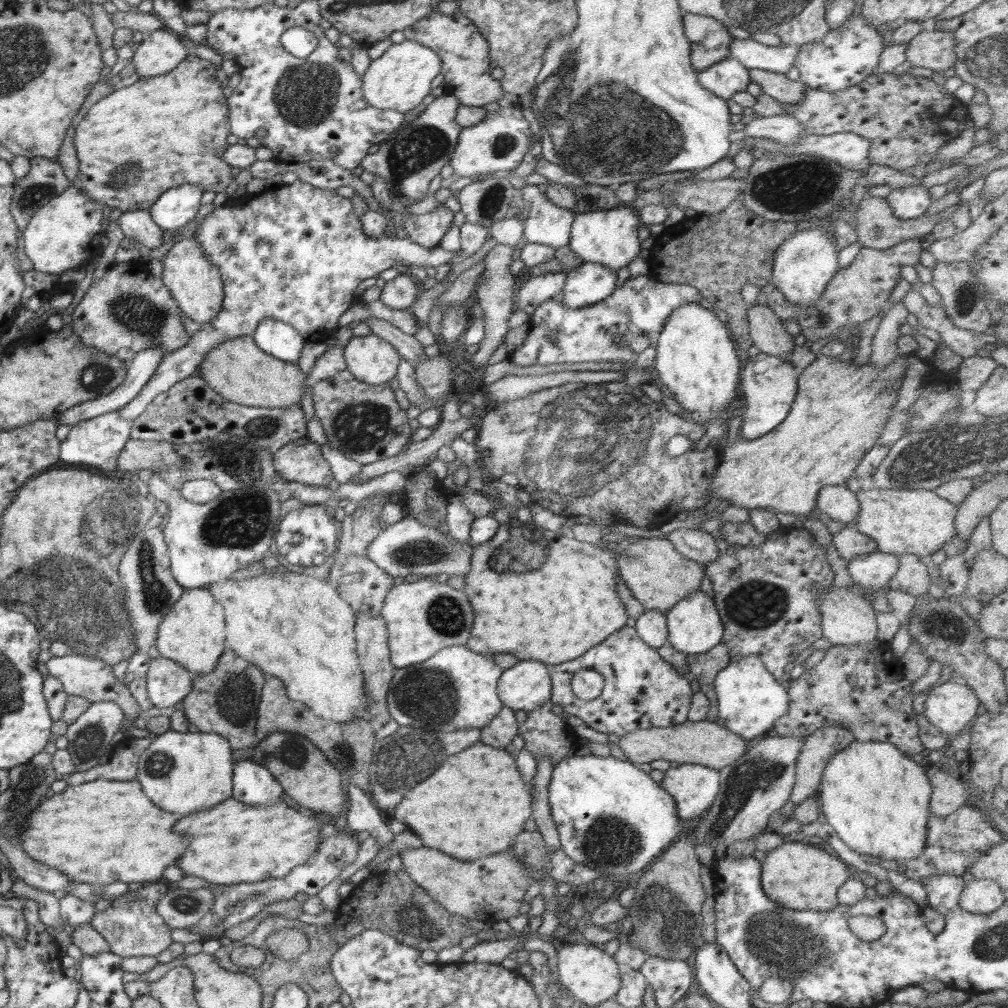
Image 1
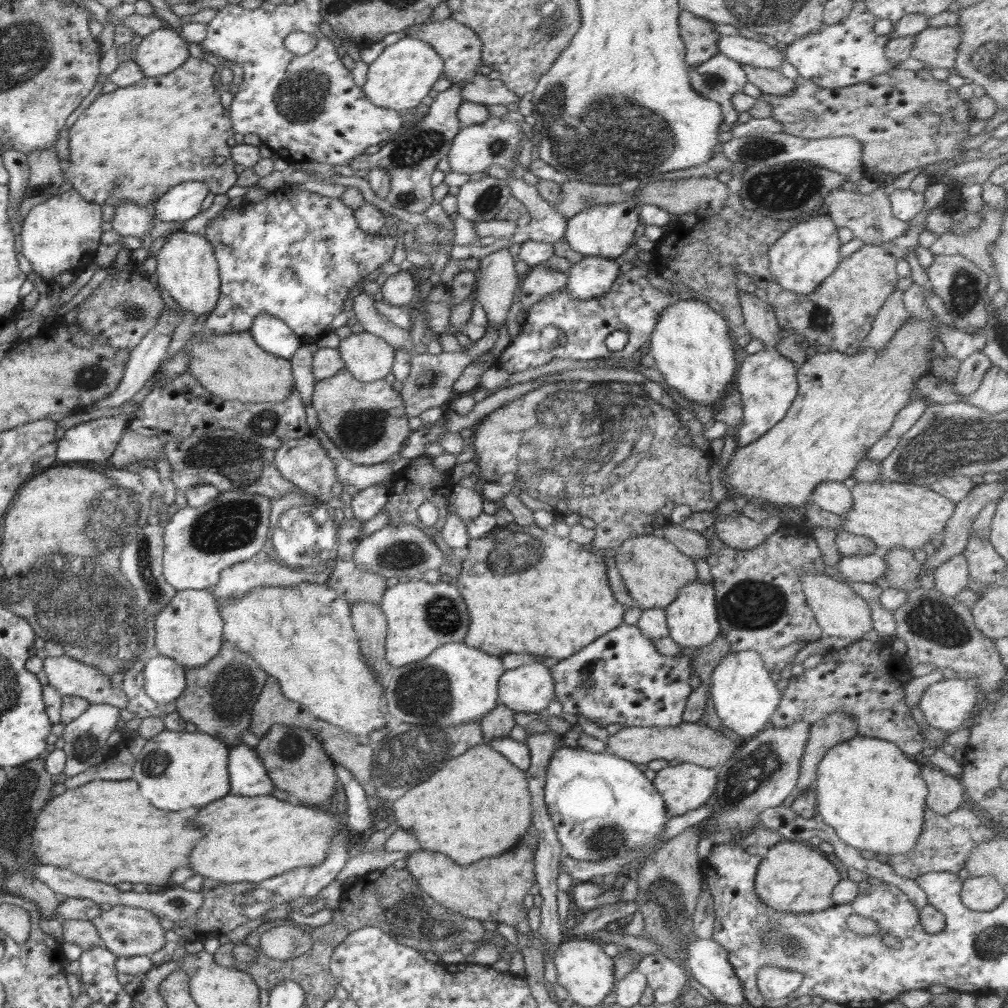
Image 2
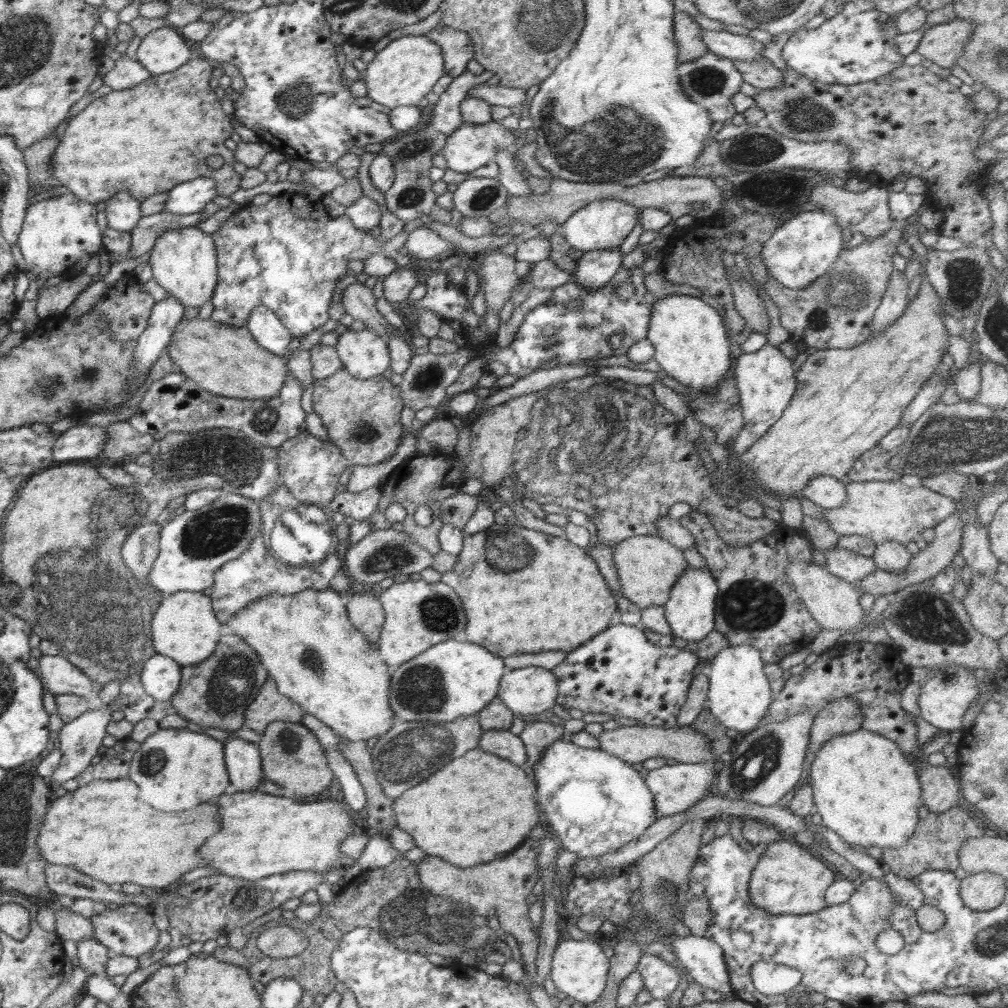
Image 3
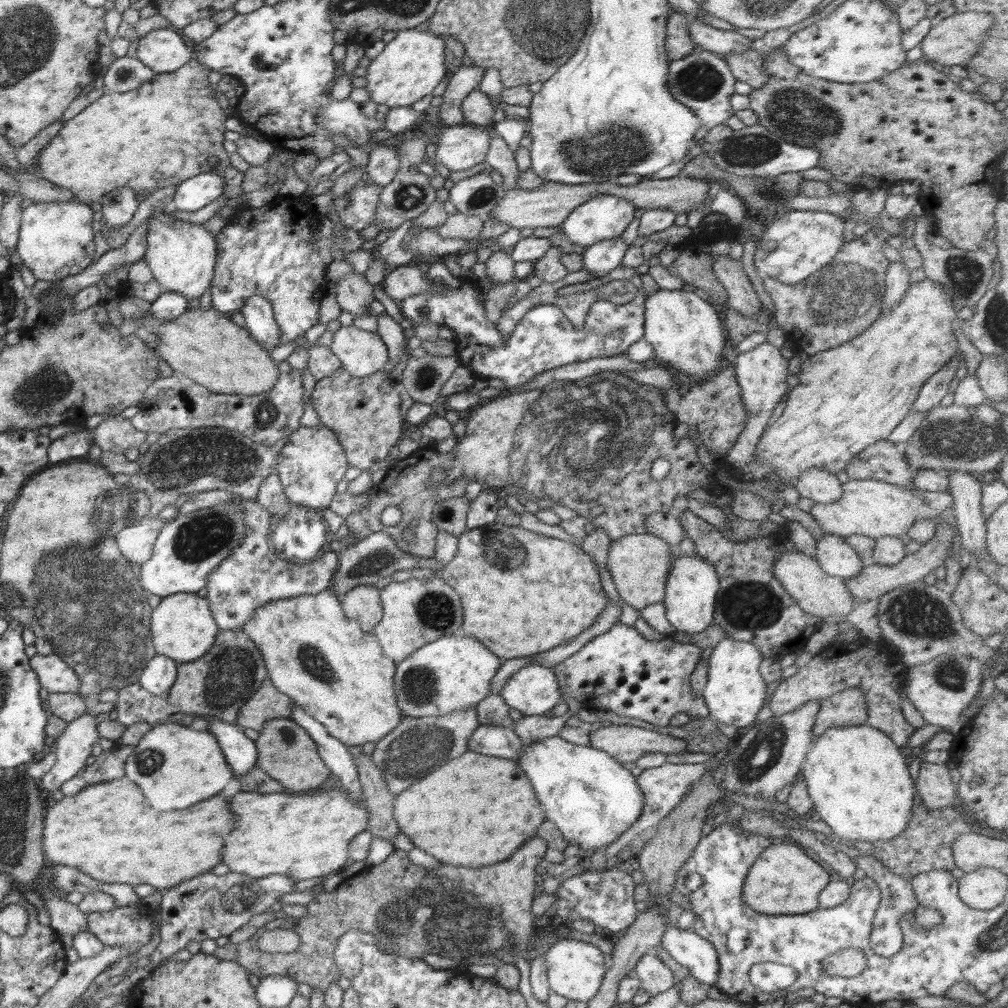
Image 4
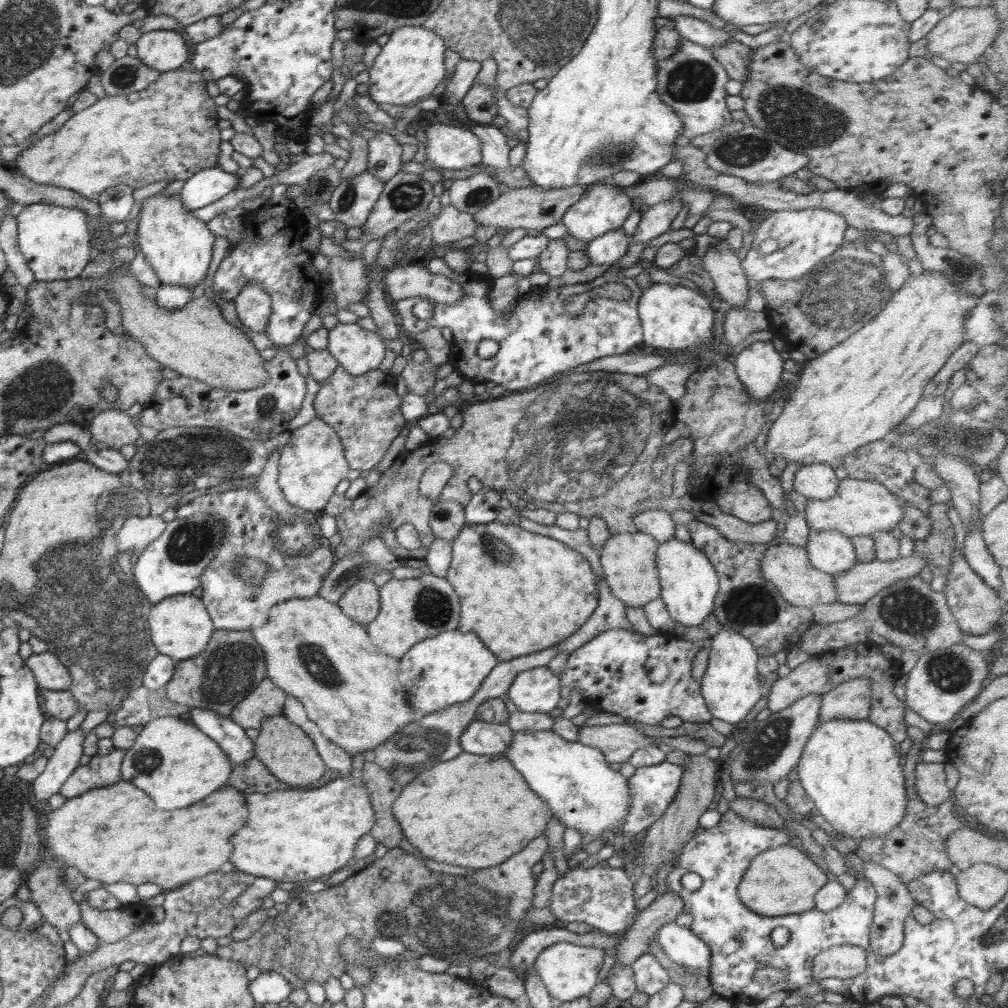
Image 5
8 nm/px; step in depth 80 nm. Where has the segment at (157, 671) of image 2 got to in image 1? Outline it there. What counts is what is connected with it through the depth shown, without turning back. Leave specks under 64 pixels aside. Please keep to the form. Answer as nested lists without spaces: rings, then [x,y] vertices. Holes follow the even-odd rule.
[[[164,656],[152,659],[146,685],[150,702],[158,709],[174,706],[192,690],[194,675]]]

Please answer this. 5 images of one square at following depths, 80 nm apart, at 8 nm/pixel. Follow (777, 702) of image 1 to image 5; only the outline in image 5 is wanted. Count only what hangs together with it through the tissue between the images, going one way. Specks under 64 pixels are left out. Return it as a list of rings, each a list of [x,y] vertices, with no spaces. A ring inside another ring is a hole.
[[[721,623],[721,627],[716,636],[712,637],[712,644],[709,647],[709,664],[706,672],[701,680],[701,693],[704,697],[706,706],[710,714],[714,718],[733,724],[744,725],[748,720],[747,714],[754,708],[758,700],[763,698],[766,691],[763,688],[762,676],[757,671],[757,664],[759,659],[758,653],[750,640],[744,638],[734,627],[731,625]]]

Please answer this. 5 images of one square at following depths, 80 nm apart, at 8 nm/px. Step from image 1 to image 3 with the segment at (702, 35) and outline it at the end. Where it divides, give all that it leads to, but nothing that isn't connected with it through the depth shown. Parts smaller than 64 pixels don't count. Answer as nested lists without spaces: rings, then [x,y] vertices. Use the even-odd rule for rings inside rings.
[[[676,11],[673,21],[674,37],[676,37],[676,45],[678,45],[678,61],[680,63],[698,60],[698,58],[706,56],[706,52],[710,52],[704,45],[700,25],[692,19],[690,14]]]

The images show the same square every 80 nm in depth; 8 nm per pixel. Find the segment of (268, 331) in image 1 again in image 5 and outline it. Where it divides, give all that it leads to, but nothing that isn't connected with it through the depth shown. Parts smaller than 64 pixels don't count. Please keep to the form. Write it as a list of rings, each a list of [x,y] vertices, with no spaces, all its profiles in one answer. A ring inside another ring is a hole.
[[[252,281],[233,298],[238,318],[248,330],[265,332],[270,324],[271,298],[258,283]]]

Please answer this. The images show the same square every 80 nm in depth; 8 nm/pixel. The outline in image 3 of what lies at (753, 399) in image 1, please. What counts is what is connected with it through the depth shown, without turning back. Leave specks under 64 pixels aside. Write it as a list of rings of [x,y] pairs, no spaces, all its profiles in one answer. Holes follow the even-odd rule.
[[[768,342],[757,351],[743,353],[736,358],[734,374],[744,424],[730,446],[733,467],[738,464],[738,458],[782,416],[797,387],[793,361]]]

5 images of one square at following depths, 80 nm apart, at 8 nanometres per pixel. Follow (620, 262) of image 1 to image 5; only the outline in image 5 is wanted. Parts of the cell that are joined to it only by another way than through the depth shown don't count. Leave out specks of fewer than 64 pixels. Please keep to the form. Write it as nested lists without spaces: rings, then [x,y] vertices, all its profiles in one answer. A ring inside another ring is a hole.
[[[600,180],[600,182],[588,185],[586,194],[569,206],[562,216],[561,223],[566,226],[568,235],[589,243],[599,236],[605,235],[606,232],[622,229],[622,225],[633,211],[634,205],[631,198],[624,194],[618,185],[610,183],[609,180]]]

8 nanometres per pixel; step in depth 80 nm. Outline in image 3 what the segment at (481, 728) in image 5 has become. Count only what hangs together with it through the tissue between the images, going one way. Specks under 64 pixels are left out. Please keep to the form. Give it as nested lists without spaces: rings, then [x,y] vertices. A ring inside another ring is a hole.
[[[509,729],[501,731],[483,730],[478,747],[484,752],[494,753],[496,756],[509,760],[519,767],[524,767],[527,761],[527,752],[523,740]]]

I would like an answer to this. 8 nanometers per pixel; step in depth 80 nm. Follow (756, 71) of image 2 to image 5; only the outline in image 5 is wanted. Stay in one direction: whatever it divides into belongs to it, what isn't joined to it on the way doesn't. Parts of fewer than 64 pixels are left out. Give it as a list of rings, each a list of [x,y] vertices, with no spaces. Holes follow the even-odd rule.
[[[728,41],[728,44],[724,44],[722,48],[714,47],[712,52],[714,59],[724,67],[730,79],[740,82],[748,80],[748,76],[750,76],[748,66],[750,66],[750,58],[752,58],[754,50],[741,42]]]

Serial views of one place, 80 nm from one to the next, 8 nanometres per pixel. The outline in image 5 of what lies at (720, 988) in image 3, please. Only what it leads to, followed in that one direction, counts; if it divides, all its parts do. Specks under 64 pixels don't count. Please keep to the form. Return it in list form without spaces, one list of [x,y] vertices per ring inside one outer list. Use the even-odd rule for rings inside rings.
[[[675,922],[662,925],[655,940],[670,960],[683,967],[700,968],[702,975],[709,978],[710,947],[689,928]]]

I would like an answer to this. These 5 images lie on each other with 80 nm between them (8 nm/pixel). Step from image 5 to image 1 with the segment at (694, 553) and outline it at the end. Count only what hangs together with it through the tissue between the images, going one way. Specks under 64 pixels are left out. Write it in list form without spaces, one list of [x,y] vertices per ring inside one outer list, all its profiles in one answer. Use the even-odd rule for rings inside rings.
[[[702,591],[682,598],[678,604],[670,608],[665,617],[669,632],[667,642],[676,649],[676,652],[696,656],[706,654],[722,640],[724,629],[714,600]]]

